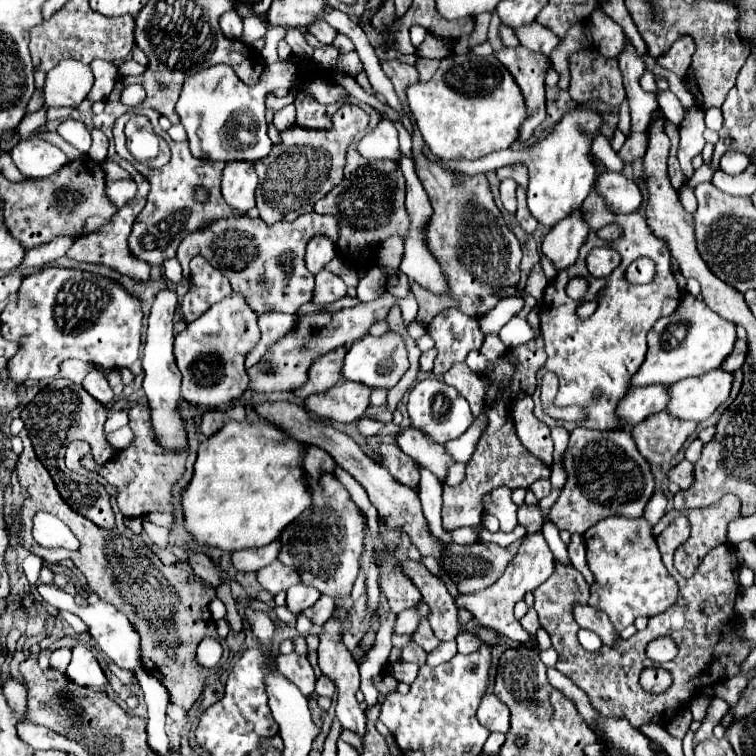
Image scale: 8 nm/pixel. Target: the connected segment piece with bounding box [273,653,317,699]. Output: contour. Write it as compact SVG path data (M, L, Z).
M291 653L291 655L285 655L285 657L275 657L273 659L273 669L281 675L285 675L287 679L291 679L307 699L313 697L313 691L315 691L315 683L317 683L317 677L315 677L315 671L311 667L311 663L307 661L307 657L303 655L297 655L297 653Z

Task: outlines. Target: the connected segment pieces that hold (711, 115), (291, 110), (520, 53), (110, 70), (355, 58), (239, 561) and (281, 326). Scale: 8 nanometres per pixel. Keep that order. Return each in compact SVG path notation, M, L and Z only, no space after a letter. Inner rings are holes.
M709 109L705 113L705 125L713 131L719 131L723 127L723 117L721 117L721 109Z
M289 104L282 108L281 111L277 111L275 115L275 129L277 131L283 131L283 129L289 129L296 122L296 108L294 104Z
M501 47L493 53L515 77L517 85L525 95L529 109L527 123L521 127L521 141L527 141L533 129L545 119L545 73L551 67L551 61L543 53L529 51L525 47Z
M93 61L91 63L91 71L95 75L95 85L99 85L99 89L93 89L87 99L89 101L105 101L115 85L115 81L119 79L119 73L117 73L117 65L115 63L109 63L109 61Z
M356 51L340 54L338 57L338 69L345 69L350 75L356 77L364 71L363 64Z
M275 539L273 543L269 543L269 545L265 545L265 547L235 551L235 553L233 553L233 565L235 565L239 571L259 571L261 567L277 561L279 551L281 551L279 539Z
M265 311L265 313L256 313L257 323L261 332L260 339L253 351L245 355L245 369L257 363L275 343L275 339L280 339L291 330L291 323L295 323L295 315L279 313L279 311Z

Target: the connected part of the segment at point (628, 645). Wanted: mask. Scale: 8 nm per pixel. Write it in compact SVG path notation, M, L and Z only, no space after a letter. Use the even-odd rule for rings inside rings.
M683 517L673 519L669 527L659 537L655 537L667 571L679 583L677 603L667 611L651 617L645 631L637 631L627 641L619 639L615 647L605 645L599 651L589 653L577 641L579 627L571 615L573 595L589 595L589 585L583 579L583 575L579 575L579 571L557 563L551 579L547 579L543 585L539 585L533 591L539 623L541 627L547 629L547 633L551 635L553 647L559 653L557 669L565 673L575 685L579 685L589 695L593 709L601 717L623 717L635 729L639 729L645 723L657 723L667 727L675 719L679 709L683 709L689 703L689 699L693 699L693 695L701 693L701 689L737 675L741 671L741 665L751 653L751 647L747 645L747 641L737 635L735 621L733 621L735 597L739 591L739 563L735 557L735 547L731 545L715 547L707 553L695 569L693 577L685 579L673 567L673 551L687 537L689 537L689 523ZM655 637L671 637L679 647L679 655L673 661L663 663L663 669L667 669L673 675L673 685L661 695L651 695L639 685L639 673L645 667L657 665L645 653L647 645ZM695 679L697 679L697 687L695 687Z

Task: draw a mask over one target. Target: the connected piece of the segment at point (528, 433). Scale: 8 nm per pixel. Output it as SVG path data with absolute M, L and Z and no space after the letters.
M523 397L511 409L517 435L521 443L547 465L553 463L553 441L549 437L549 427L533 415L533 399Z

